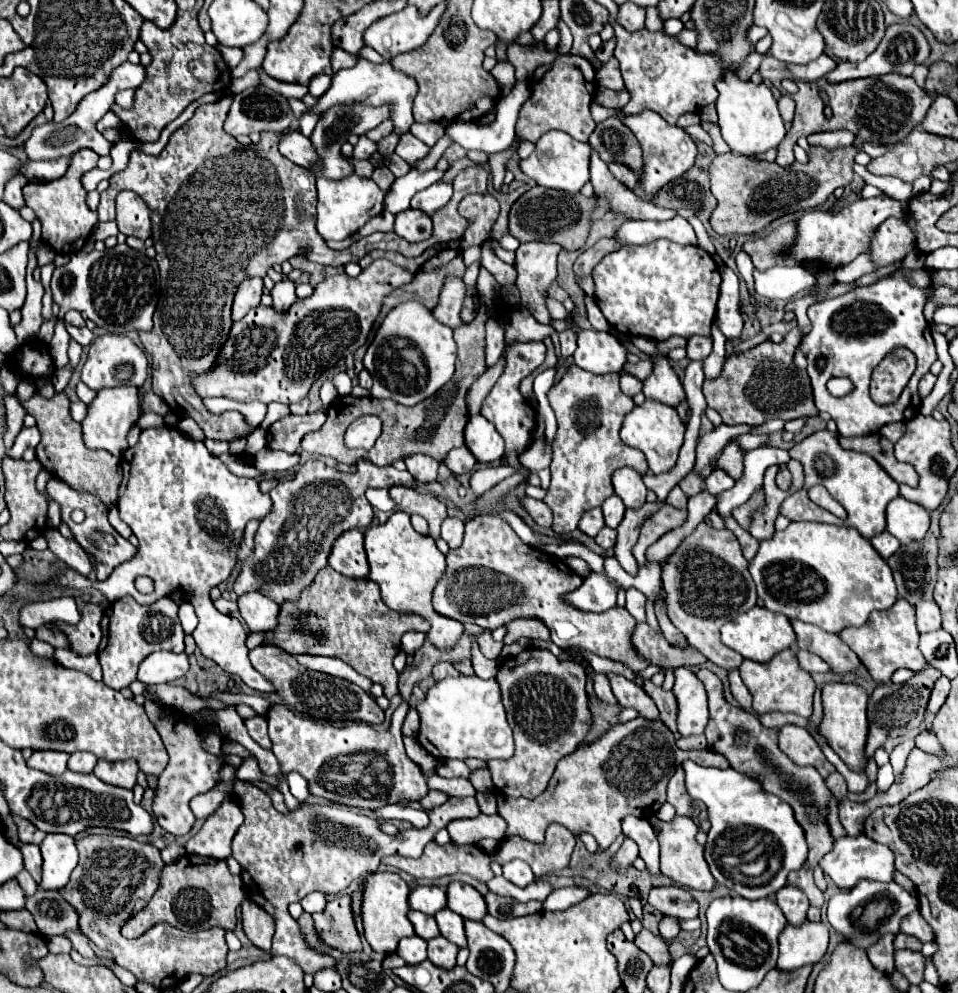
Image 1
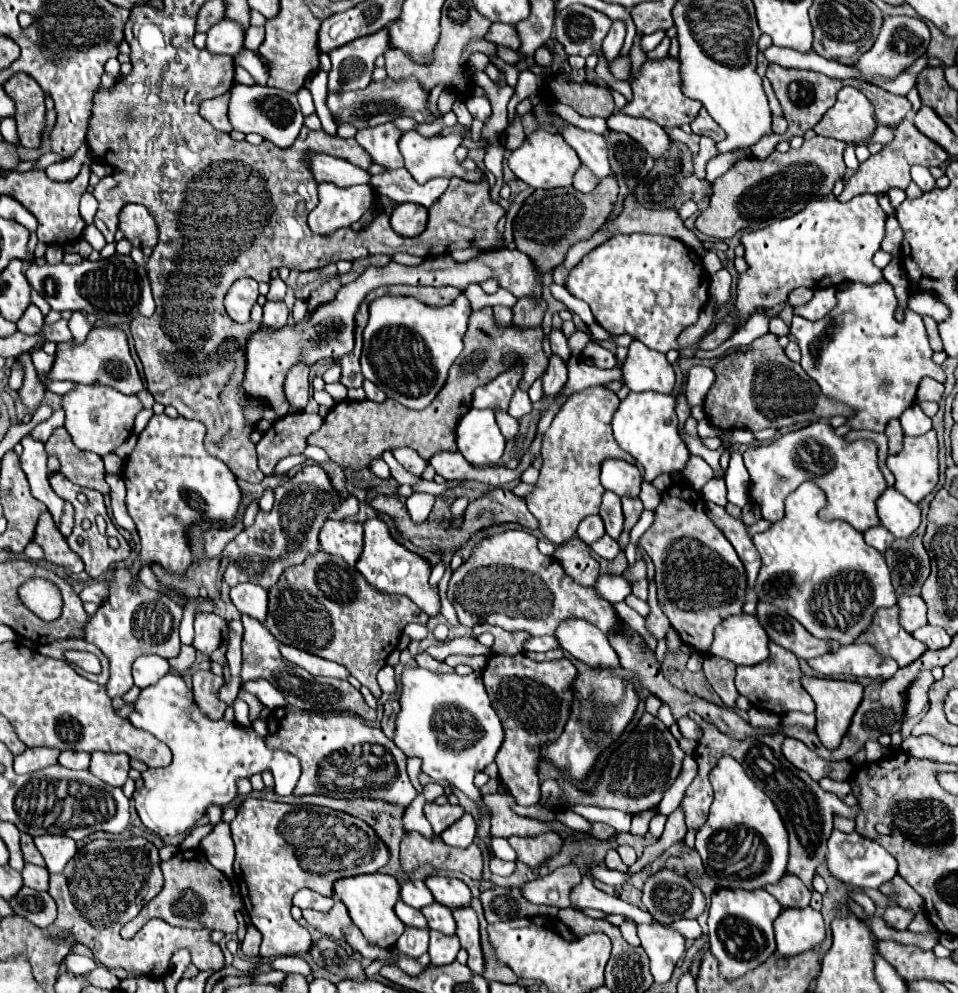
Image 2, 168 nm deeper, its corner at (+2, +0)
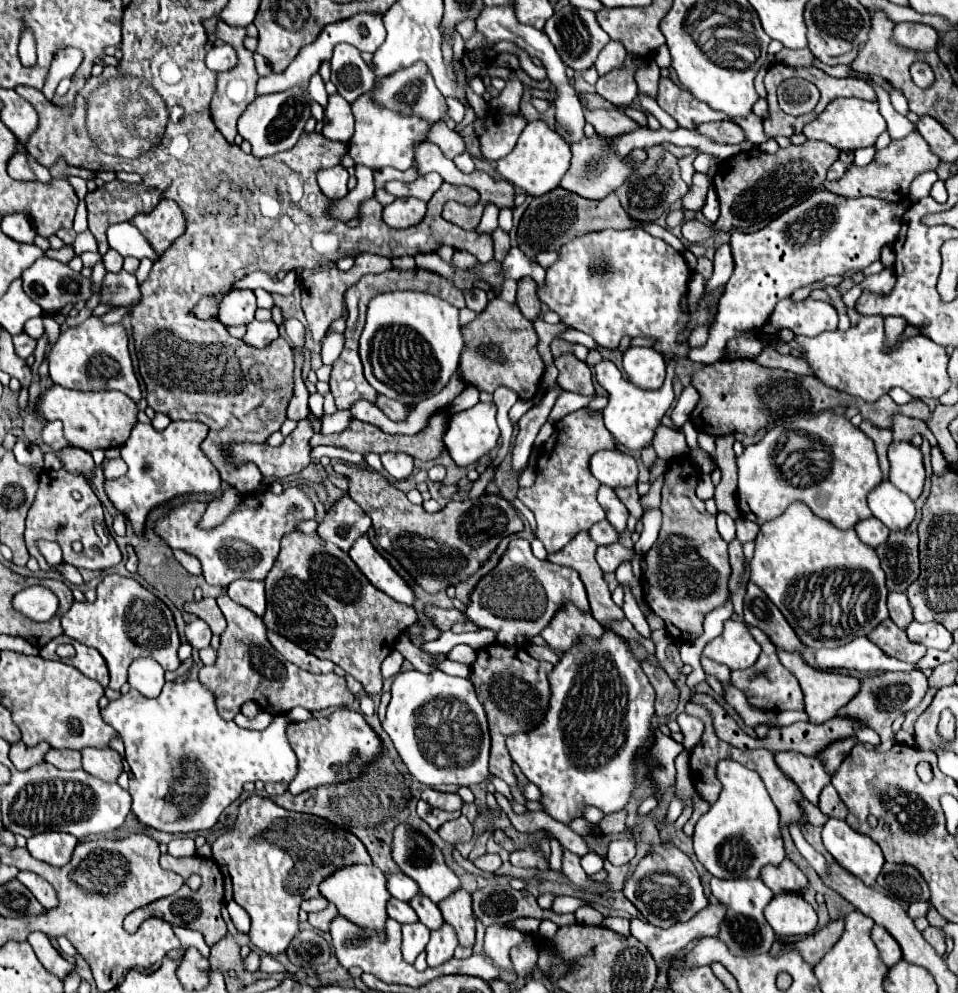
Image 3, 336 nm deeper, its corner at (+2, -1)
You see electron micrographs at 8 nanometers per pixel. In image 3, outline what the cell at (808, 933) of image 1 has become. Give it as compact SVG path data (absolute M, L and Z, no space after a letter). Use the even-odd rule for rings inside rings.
M781 893L765 907L765 919L779 939L797 939L817 931L815 909L797 893Z

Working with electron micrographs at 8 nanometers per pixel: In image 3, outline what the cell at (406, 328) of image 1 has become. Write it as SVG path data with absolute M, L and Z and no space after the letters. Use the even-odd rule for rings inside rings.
M415 291L381 293L369 301L359 355L365 367L365 379L377 393L405 405L417 405L433 397L457 371L461 351L459 309L447 301Z

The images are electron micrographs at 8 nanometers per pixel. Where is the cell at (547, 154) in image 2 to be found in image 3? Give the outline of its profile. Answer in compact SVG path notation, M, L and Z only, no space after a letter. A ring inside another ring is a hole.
M531 121L523 129L517 147L497 161L497 171L515 187L537 197L559 187L563 175L569 171L569 165L571 165L571 149L569 145L565 145L563 137L557 131L549 129L543 121Z

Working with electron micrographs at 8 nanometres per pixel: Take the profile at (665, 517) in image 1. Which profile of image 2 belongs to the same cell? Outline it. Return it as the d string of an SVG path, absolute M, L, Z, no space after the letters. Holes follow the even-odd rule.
M675 482L663 492L651 528L641 536L641 546L655 564L659 606L683 644L707 652L713 630L727 616L739 614L745 604L745 568L733 546L705 516L705 500L687 482Z

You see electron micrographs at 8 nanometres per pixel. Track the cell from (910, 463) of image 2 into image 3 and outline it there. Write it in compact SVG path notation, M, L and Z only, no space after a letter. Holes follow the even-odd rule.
M893 441L889 445L889 463L891 463L889 481L915 501L921 495L925 485L921 447L913 443Z

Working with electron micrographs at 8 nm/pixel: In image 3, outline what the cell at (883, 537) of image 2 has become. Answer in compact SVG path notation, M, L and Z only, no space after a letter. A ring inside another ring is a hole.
M875 517L857 523L855 531L857 531L859 539L869 547L879 547L889 539L889 529Z

